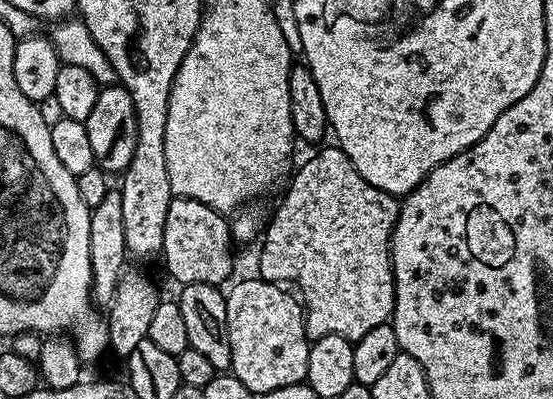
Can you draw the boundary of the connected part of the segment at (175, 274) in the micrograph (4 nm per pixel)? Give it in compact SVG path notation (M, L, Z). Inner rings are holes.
M183 196L171 200L168 218L164 222L164 238L160 260L166 263L166 272L178 283L225 285L234 268L234 248L230 220L204 202L189 200Z

